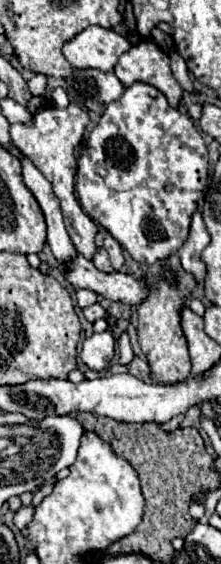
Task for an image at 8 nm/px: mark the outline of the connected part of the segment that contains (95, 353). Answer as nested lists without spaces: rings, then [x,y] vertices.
[[[102,332],[102,334],[92,334],[90,338],[86,338],[82,344],[80,358],[90,370],[100,372],[100,370],[108,368],[110,362],[114,360],[114,338],[112,338],[112,334]]]

